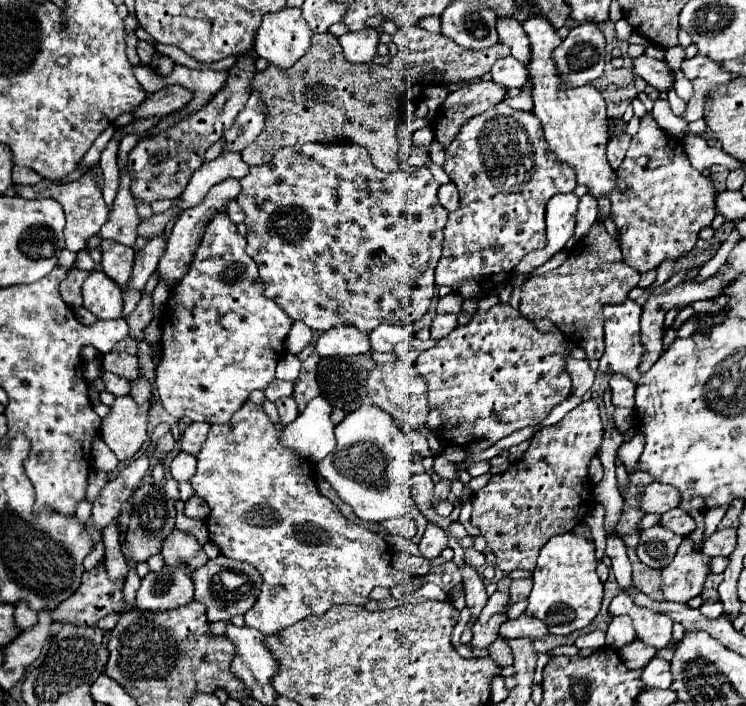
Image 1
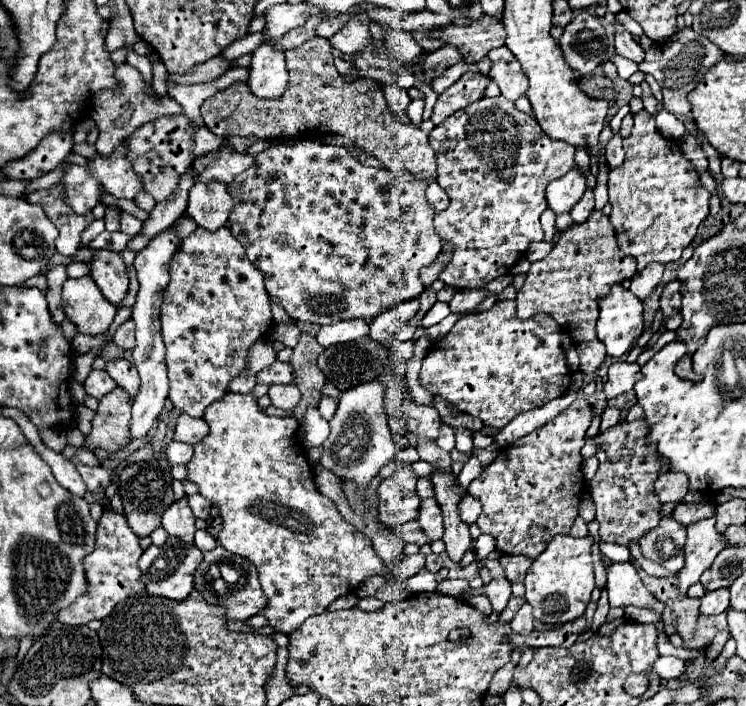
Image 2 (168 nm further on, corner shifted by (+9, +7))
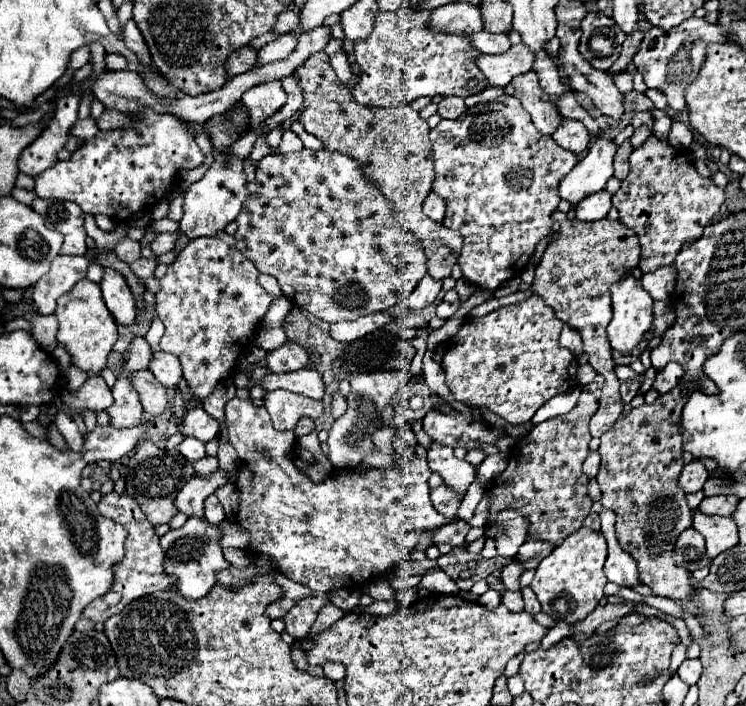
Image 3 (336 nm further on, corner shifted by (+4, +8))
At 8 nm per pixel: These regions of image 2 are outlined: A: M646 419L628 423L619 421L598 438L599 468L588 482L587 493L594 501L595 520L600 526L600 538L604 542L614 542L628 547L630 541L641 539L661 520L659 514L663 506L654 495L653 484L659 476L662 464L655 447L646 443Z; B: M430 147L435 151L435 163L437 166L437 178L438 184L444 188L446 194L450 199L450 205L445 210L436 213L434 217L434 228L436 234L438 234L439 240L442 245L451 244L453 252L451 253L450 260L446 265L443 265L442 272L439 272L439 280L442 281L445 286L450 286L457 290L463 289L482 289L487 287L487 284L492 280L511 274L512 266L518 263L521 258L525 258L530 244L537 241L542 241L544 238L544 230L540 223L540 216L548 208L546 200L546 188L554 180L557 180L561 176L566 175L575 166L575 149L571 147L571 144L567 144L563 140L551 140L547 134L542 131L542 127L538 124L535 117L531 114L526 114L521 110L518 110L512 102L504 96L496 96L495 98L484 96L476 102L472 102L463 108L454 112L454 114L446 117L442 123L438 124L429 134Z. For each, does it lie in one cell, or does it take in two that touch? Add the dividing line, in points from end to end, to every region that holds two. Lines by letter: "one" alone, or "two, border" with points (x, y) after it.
A: one
B: one

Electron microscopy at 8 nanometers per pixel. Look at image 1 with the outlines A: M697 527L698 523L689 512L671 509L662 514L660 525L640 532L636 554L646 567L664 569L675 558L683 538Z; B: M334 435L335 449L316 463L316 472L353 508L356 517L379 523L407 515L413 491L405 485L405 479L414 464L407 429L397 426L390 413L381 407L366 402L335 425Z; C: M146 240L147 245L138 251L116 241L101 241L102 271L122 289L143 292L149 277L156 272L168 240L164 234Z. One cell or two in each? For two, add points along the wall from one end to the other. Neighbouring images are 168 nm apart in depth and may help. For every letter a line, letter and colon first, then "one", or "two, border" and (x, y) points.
A: two, border (660, 523), (662, 526), (683, 537)
B: one
C: two, border (135, 251), (130, 279), (126, 287)

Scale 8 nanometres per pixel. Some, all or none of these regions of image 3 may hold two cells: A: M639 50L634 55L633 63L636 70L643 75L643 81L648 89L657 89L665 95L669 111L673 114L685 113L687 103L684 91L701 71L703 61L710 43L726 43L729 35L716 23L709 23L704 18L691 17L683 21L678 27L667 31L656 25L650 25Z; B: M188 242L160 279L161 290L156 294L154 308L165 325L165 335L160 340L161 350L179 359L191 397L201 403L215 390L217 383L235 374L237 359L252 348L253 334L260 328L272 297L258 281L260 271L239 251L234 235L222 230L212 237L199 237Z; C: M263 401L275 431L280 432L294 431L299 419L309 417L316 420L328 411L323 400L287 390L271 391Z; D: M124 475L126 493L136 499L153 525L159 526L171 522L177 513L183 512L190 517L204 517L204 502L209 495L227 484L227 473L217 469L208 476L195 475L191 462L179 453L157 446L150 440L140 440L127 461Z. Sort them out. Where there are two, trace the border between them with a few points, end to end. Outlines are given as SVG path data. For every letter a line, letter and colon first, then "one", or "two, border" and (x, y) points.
A: one
B: one
C: one
D: two, border (194, 473), (175, 495), (174, 504), (180, 511)

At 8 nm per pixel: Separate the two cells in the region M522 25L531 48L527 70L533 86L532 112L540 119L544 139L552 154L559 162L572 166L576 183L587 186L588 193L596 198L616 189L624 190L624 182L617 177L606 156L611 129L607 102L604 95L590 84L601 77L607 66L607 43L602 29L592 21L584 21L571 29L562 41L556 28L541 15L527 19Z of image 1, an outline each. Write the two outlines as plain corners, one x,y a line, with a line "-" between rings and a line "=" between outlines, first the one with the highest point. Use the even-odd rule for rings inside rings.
536,15
522,25
531,48
527,70
533,86
532,112
540,119
544,139
547,140
552,154
556,155
559,162
572,166
576,183
587,186
588,193
596,198
603,194
611,194
616,189
624,190
624,182
617,177
616,170
609,165
606,156
611,126
604,95
591,84
580,87
563,86
554,61
554,49
559,47
562,40
556,28
546,18
=
592,21
580,23
554,49
554,61
564,87
587,86
603,74
607,43
597,25

